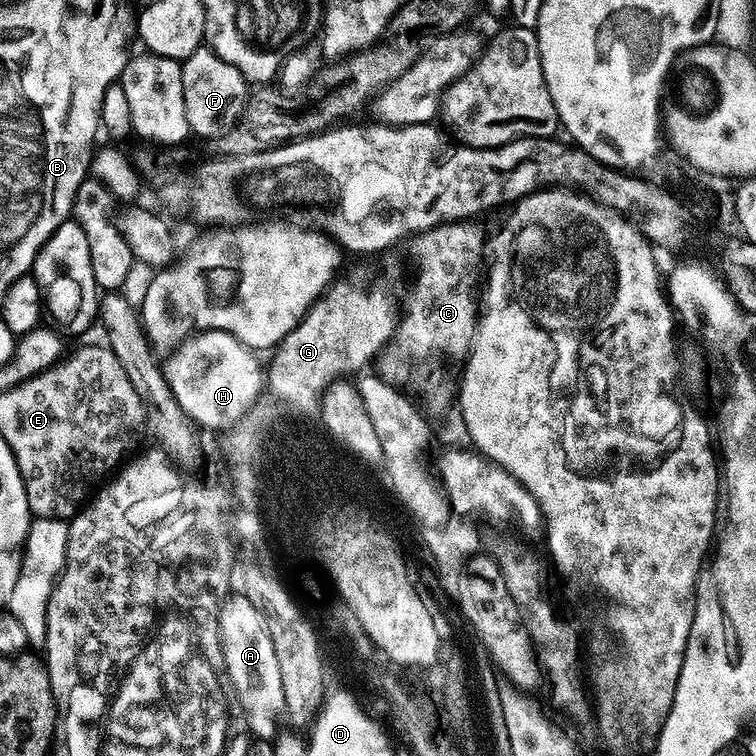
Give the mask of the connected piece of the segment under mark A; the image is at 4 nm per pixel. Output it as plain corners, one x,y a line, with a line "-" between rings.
232,596
220,607
220,647
223,653
222,668
228,671
228,680
240,699
240,708
248,715
248,728
257,736
257,741
272,742
278,735
276,723
285,715
284,695
282,694
282,674
278,671
278,657
274,655
274,642
266,626
266,618
258,610
255,599
248,596

